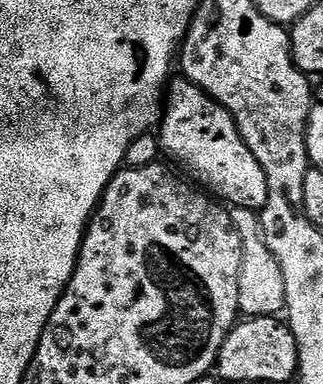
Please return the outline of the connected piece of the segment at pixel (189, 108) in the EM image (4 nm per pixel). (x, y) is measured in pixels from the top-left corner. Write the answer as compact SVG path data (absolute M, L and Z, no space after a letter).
M172 80L165 90L161 128L157 133L162 152L166 156L168 153L176 161L174 164L180 170L188 169L191 172L190 180L198 183L208 194L214 195L220 202L231 207L247 208L254 211L263 209L265 199L269 199L269 183L265 179L265 171L261 171L261 163L257 163L253 151L249 151L245 139L241 139L229 111L225 111L225 107L217 104L212 97L205 91L201 91L201 87L197 87L192 81L178 80Z

